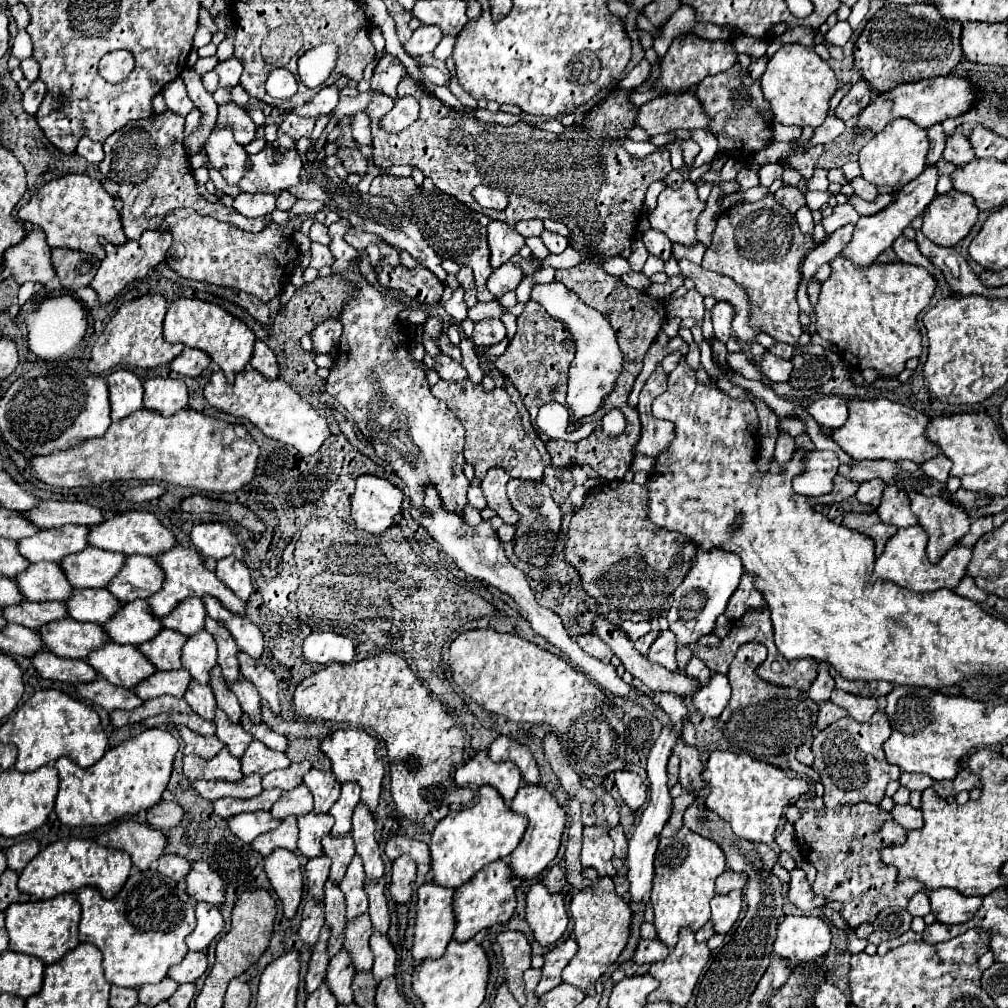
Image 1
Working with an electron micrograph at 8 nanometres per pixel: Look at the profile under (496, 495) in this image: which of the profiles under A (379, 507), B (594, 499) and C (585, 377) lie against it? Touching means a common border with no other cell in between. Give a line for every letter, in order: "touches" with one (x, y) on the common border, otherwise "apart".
A: apart
B: apart
C: apart

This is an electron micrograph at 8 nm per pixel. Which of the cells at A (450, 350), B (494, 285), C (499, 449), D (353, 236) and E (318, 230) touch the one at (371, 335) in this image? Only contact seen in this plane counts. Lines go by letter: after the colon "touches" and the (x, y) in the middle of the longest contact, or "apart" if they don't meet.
A: apart
B: apart
C: touches (456, 418)
D: touches (349, 242)
E: touches (329, 236)

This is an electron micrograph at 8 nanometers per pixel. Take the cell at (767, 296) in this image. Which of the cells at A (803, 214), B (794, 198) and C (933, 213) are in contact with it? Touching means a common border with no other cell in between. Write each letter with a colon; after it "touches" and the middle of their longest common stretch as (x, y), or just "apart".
A: touches (799, 226)
B: touches (781, 204)
C: apart

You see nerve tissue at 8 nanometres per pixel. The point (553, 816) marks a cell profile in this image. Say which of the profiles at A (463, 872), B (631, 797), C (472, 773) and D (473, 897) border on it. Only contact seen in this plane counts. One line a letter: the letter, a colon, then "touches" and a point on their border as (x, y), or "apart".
A: touches (523, 832)
B: apart
C: touches (515, 794)
D: touches (510, 869)

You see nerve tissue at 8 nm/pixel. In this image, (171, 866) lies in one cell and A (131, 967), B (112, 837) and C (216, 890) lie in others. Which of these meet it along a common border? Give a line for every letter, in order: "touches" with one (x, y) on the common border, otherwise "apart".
A: touches (167, 876)
B: touches (158, 859)
C: touches (187, 872)

